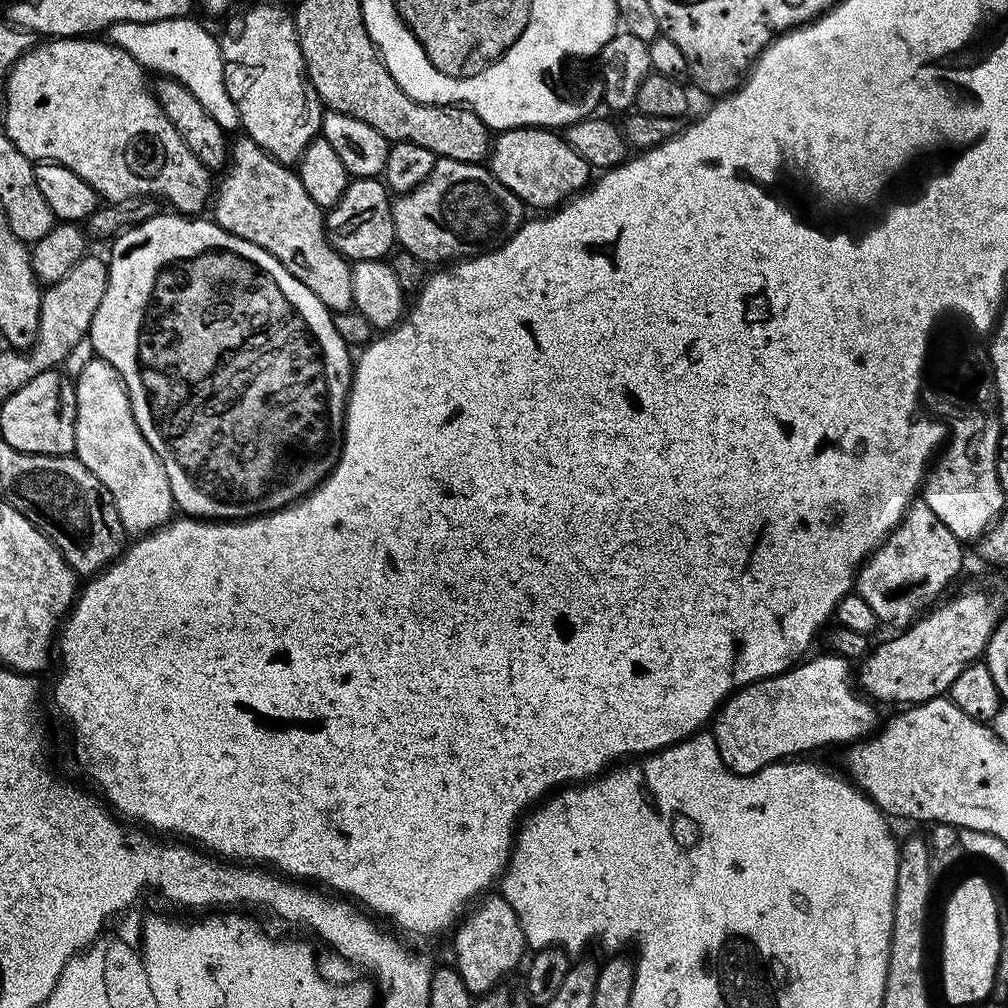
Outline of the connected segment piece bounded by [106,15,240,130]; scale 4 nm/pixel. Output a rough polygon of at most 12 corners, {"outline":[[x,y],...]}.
{"outline":[[187,15],[118,22],[108,43],[182,82],[225,130],[240,105],[220,41]]}

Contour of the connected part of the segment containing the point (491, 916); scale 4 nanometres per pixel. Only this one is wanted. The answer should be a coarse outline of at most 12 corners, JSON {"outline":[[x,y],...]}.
{"outline":[[502,894],[455,925],[454,967],[476,998],[503,985],[526,956]]}

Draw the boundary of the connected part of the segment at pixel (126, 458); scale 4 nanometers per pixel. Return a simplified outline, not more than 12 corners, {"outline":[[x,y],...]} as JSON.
{"outline":[[118,370],[75,377],[76,459],[125,533],[174,516],[170,478],[142,438]]}

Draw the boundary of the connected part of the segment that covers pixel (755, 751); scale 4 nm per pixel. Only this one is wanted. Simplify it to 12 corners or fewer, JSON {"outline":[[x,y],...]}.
{"outline":[[841,656],[805,659],[724,701],[710,731],[753,776],[876,731]]}

